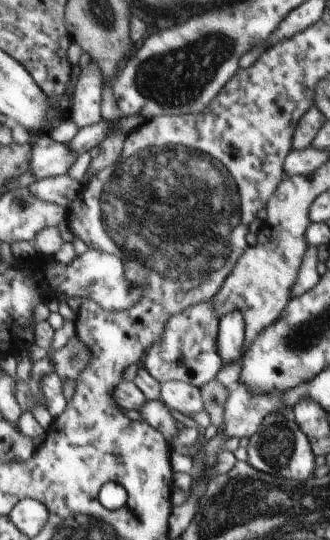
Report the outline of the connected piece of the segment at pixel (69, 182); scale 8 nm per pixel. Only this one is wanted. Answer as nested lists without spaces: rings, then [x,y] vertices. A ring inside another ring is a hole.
[[[66,174],[41,179],[30,186],[30,191],[34,197],[42,201],[54,202],[69,208],[70,204],[79,198],[82,188],[82,182]]]

